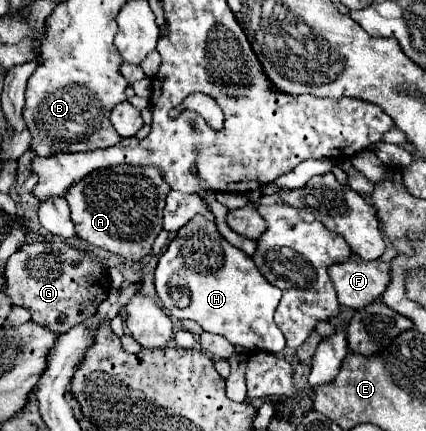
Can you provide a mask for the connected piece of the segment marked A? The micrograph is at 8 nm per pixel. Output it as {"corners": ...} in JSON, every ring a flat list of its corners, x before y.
{"corners":[[118,165,98,169,66,191,66,201,72,211,76,233,86,243,138,261,150,253,154,239,162,231,164,199,170,185,162,179,158,169]]}

